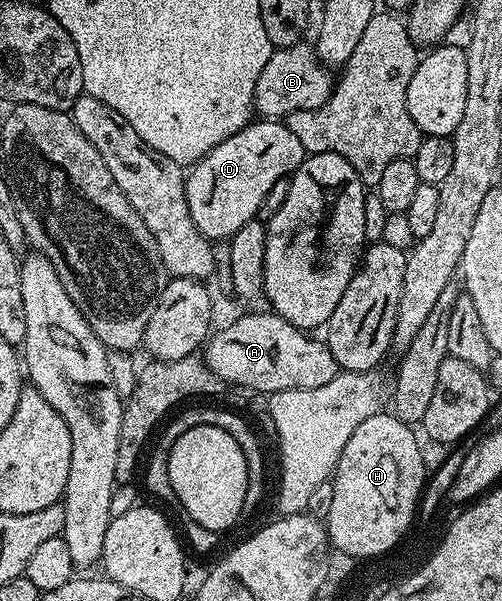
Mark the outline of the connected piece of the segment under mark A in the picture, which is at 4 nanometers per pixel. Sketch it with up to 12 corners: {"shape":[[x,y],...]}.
{"shape":[[248,311],[203,346],[205,365],[256,395],[338,372],[323,340]]}

